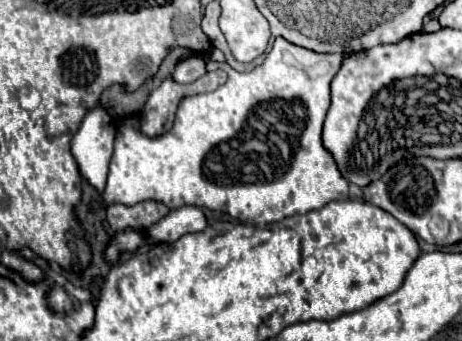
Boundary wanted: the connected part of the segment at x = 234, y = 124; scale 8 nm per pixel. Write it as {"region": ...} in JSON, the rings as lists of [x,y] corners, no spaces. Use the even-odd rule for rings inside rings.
{"region":[[[275,38],[273,42],[273,50],[265,56],[263,64],[259,64],[257,68],[253,68],[251,72],[237,72],[233,70],[227,62],[215,62],[211,60],[209,54],[193,54],[185,60],[181,60],[173,72],[173,78],[177,82],[193,82],[197,80],[199,76],[203,76],[205,72],[209,70],[225,70],[227,72],[227,82],[223,86],[219,86],[217,90],[213,92],[207,92],[207,94],[197,94],[197,96],[189,96],[185,98],[185,102],[181,102],[177,114],[175,114],[175,122],[173,122],[173,128],[161,136],[155,136],[149,140],[147,134],[137,134],[137,130],[133,128],[133,116],[131,118],[121,118],[117,120],[117,134],[115,134],[115,152],[113,152],[113,158],[111,158],[111,164],[109,164],[109,176],[107,176],[107,184],[105,184],[105,190],[97,200],[91,202],[91,208],[93,210],[103,210],[111,204],[123,204],[123,206],[135,206],[139,202],[145,202],[145,200],[155,200],[155,202],[163,202],[165,206],[169,206],[171,210],[175,208],[181,208],[185,204],[191,204],[191,206],[197,206],[197,208],[209,208],[209,210],[225,210],[229,216],[233,216],[235,220],[239,222],[247,222],[247,224],[253,224],[253,226],[263,226],[263,224],[271,224],[271,222],[281,222],[283,218],[289,218],[289,216],[297,216],[297,214],[307,214],[309,210],[317,210],[317,208],[323,208],[325,204],[333,202],[333,200],[347,200],[349,198],[349,184],[345,182],[345,178],[341,178],[339,170],[337,170],[337,164],[333,162],[333,158],[329,158],[329,152],[321,146],[321,126],[323,126],[323,120],[325,120],[325,114],[329,110],[329,84],[333,80],[333,76],[337,74],[337,70],[341,68],[341,62],[345,58],[349,58],[351,54],[347,52],[337,52],[337,54],[319,54],[319,52],[313,52],[313,50],[307,50],[307,48],[301,48],[301,46],[295,46],[291,42],[287,42],[285,38]]]}

